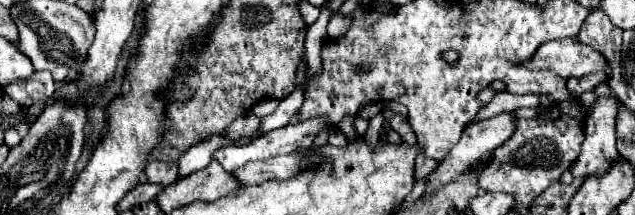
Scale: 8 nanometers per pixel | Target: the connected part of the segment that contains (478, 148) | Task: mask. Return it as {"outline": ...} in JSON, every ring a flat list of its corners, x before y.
{"outline":[[500,112,492,118,468,124,464,136,456,144,456,148,452,148,452,152,448,154,448,160,442,160,438,168,430,174,428,192,452,180,452,176,462,172,466,164,474,164,480,156,488,156,492,148,502,146,512,136,514,130,516,130,514,112]]}

